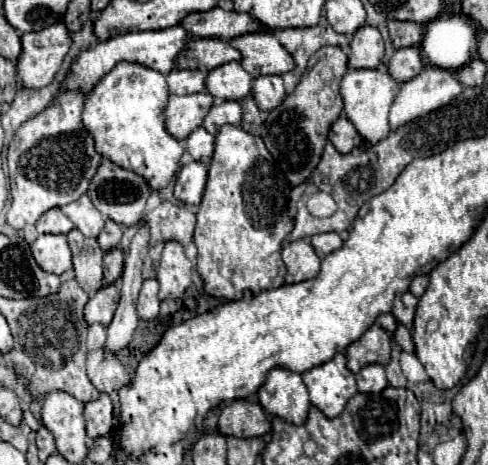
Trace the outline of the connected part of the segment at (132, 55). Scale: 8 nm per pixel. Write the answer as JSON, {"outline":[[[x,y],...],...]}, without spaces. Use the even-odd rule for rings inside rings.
{"outline":[[[178,24],[176,28],[166,28],[164,32],[128,32],[124,36],[114,36],[112,40],[98,42],[96,46],[84,50],[76,58],[76,62],[70,68],[68,78],[62,84],[62,90],[68,90],[68,88],[84,88],[84,92],[90,92],[92,86],[104,74],[108,74],[114,68],[114,64],[118,64],[120,60],[138,62],[138,64],[144,64],[148,68],[154,68],[154,70],[158,70],[162,74],[170,74],[172,68],[174,68],[176,56],[182,52],[182,48],[186,46],[188,38],[190,38],[188,30],[182,24]]]}

